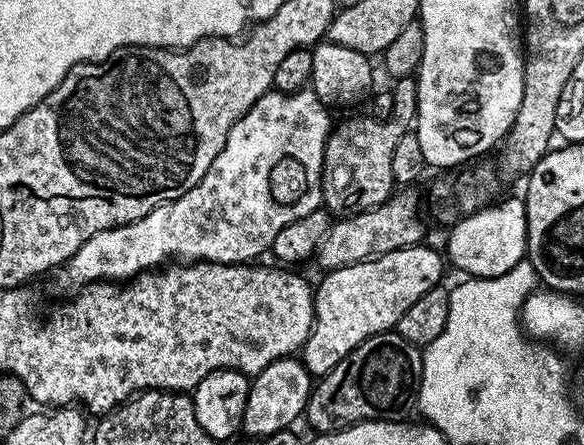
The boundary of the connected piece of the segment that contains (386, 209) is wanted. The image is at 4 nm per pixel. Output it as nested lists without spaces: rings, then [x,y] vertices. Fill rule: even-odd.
[[[396,191],[381,206],[336,219],[319,243],[317,261],[323,270],[353,266],[357,262],[365,262],[398,248],[411,248],[420,243],[424,239],[423,220],[419,217],[421,200],[411,192],[414,191]]]

